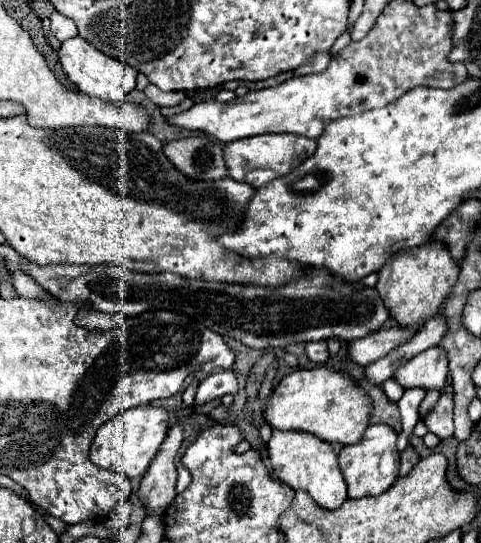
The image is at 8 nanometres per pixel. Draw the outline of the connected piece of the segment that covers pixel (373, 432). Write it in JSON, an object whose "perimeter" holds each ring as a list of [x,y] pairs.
{"perimeter":[[[384,423],[370,425],[366,429],[362,441],[342,447],[338,461],[340,461],[340,469],[346,477],[348,497],[358,499],[364,495],[384,493],[398,479],[398,469],[400,469],[400,455],[396,449],[396,431]]]}

